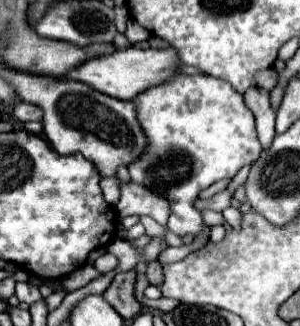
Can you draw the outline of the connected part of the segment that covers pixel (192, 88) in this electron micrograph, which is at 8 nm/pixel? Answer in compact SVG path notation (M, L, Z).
M174 75L142 91L134 105L146 137L146 149L128 165L130 179L170 201L168 229L172 233L178 237L198 235L204 225L194 207L200 191L220 179L234 177L262 153L254 115L230 83L206 75Z

